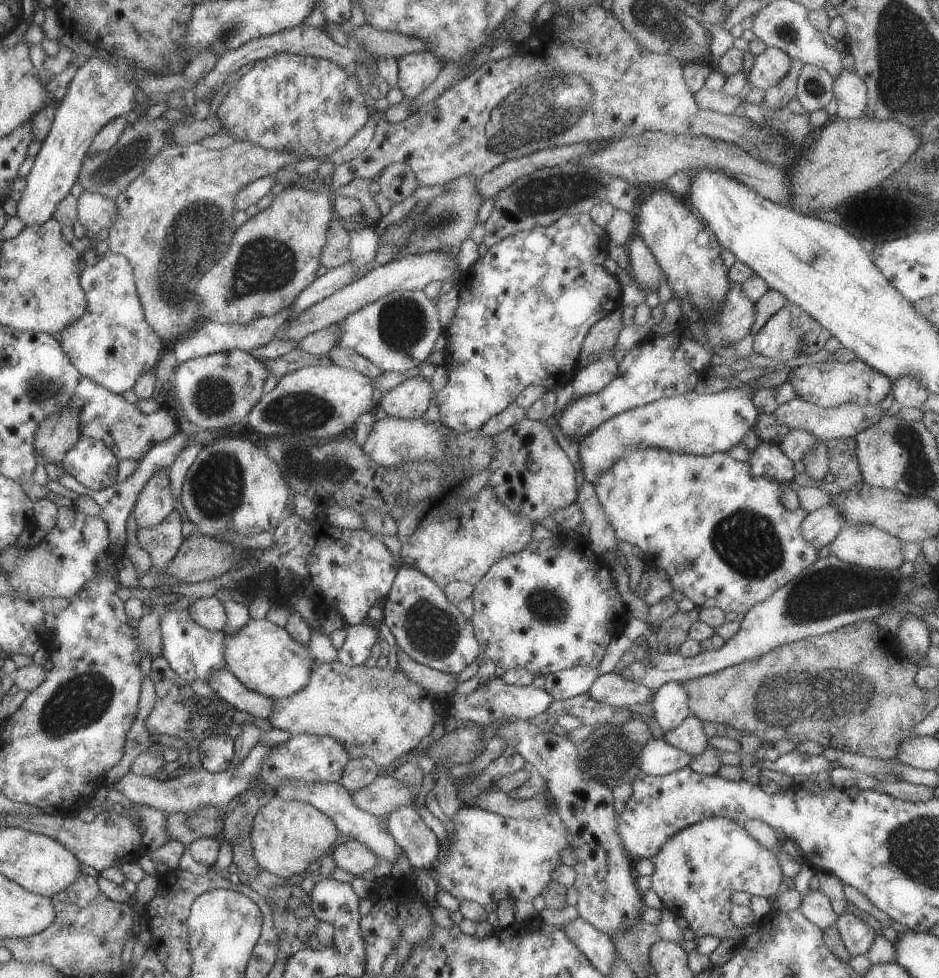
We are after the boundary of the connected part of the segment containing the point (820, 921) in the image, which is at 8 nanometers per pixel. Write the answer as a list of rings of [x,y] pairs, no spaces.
[[[809,890],[800,896],[799,910],[801,914],[818,926],[822,931],[836,924],[837,916],[831,909],[829,898],[821,890]]]

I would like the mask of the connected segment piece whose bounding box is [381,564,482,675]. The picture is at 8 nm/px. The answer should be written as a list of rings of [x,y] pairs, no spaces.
[[[405,564],[398,567],[381,610],[381,623],[388,628],[398,648],[430,669],[456,675],[482,655],[470,619],[447,600],[442,588],[417,568]]]

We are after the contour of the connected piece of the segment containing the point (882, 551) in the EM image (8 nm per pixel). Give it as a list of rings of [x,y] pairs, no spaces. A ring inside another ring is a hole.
[[[864,524],[846,525],[829,542],[829,555],[845,564],[869,570],[895,570],[901,566],[901,542],[891,534]]]

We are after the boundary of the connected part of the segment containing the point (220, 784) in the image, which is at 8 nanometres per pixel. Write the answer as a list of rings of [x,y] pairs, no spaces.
[[[257,741],[257,744],[249,750],[249,754],[245,756],[245,760],[231,772],[227,772],[227,769],[218,773],[210,773],[203,768],[201,770],[190,769],[186,774],[163,781],[149,776],[135,776],[135,774],[127,772],[109,788],[121,792],[133,805],[147,805],[163,811],[166,815],[176,812],[194,813],[199,808],[205,807],[222,809],[234,796],[249,788],[253,778],[257,778],[257,772],[261,770],[261,764],[271,748],[272,746],[269,744]]]

